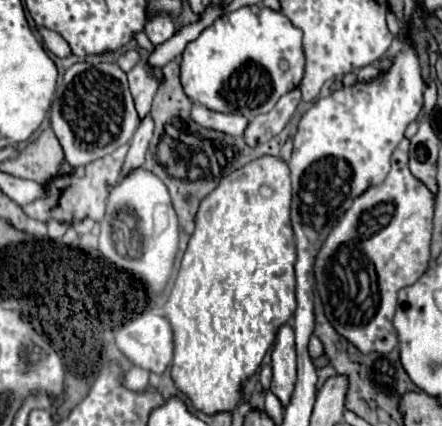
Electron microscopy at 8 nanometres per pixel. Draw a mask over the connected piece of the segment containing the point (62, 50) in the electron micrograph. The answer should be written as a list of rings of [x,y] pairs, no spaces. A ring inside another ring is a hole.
[[[36,28],[36,32],[42,36],[42,42],[44,42],[44,46],[52,52],[52,54],[56,54],[58,58],[64,58],[64,56],[68,56],[70,54],[70,46],[68,46],[68,42],[58,34],[58,32],[52,32],[52,30],[48,30],[48,28]]]

